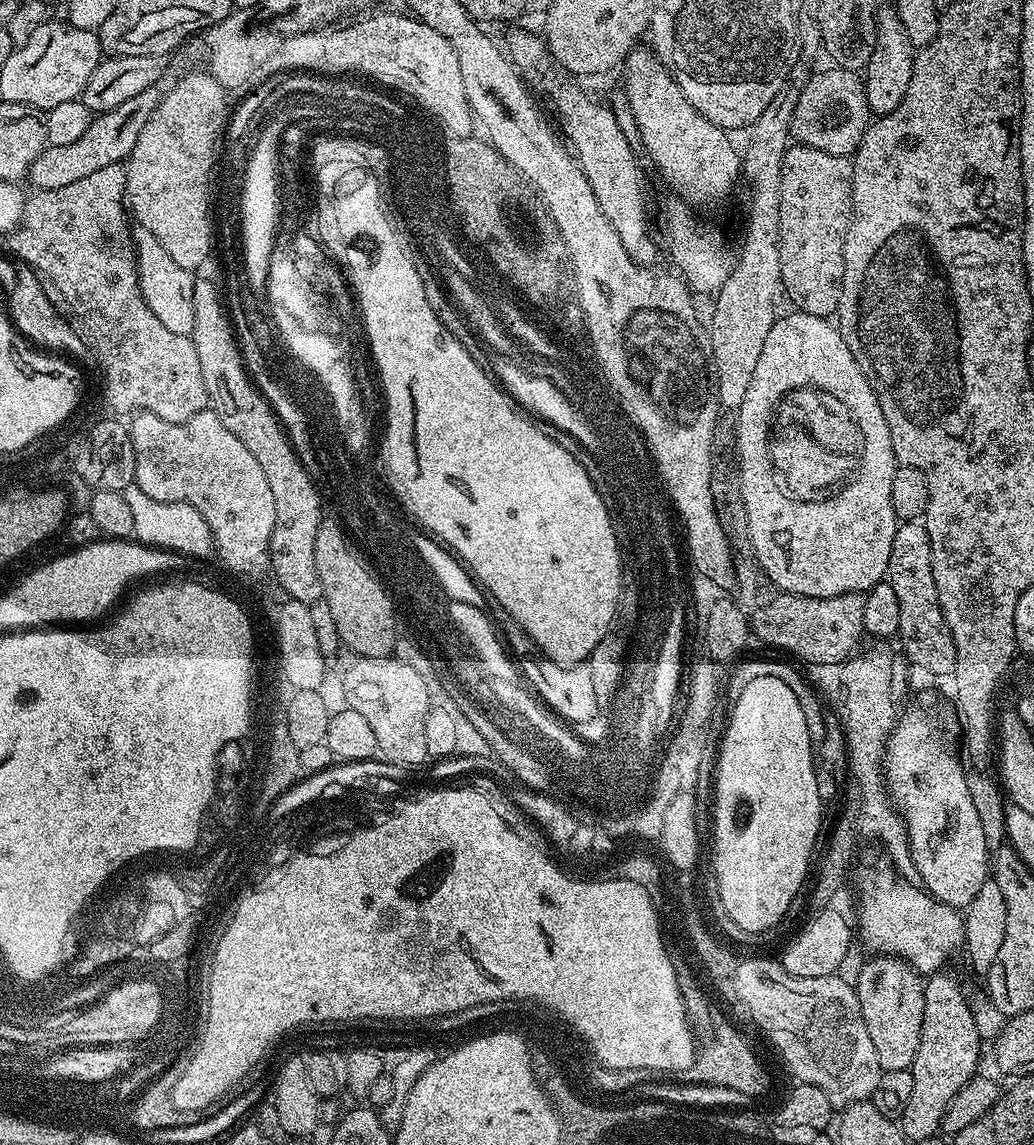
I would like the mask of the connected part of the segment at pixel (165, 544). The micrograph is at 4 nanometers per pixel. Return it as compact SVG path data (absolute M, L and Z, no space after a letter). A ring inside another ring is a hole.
M135 482L125 488L124 497L130 505L130 515L134 517L134 536L139 543L150 548L167 548L169 552L178 552L185 558L191 556L213 555L212 531L202 514L194 506L183 500L155 500L150 494L142 494Z

